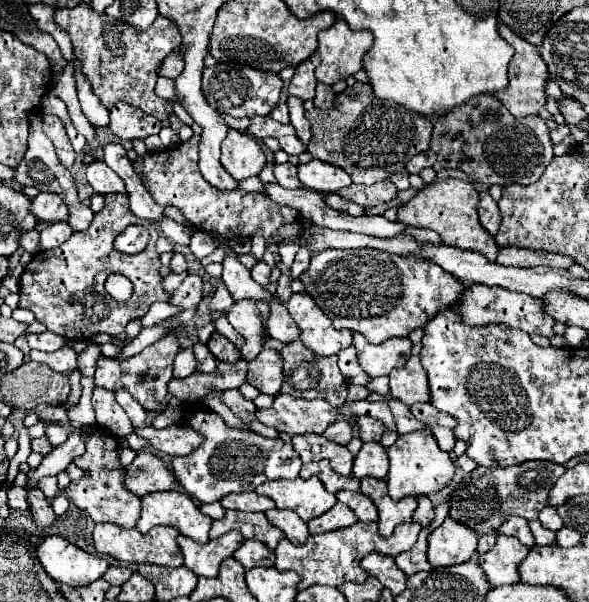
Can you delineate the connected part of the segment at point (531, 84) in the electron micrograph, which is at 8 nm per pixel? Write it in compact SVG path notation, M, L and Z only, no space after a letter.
M503 23L497 25L497 31L499 35L515 49L515 55L509 63L509 85L497 93L493 93L515 117L525 117L525 115L537 115L539 109L543 109L545 105L545 83L549 79L549 73L547 73L547 67L541 59L541 51L537 47L533 47L531 43L525 43L521 37L513 35L513 31L509 27L505 27Z

